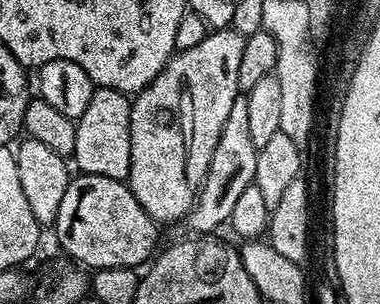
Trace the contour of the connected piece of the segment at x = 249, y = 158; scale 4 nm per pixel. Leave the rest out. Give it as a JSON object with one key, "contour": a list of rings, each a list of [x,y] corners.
{"contour":[[[240,94],[236,102],[232,102],[232,111],[228,113],[228,122],[224,122],[224,130],[220,130],[220,142],[216,142],[216,150],[212,154],[212,162],[208,166],[208,174],[204,178],[198,199],[190,207],[188,223],[191,233],[210,234],[229,221],[235,203],[254,182],[256,174],[256,158],[258,148],[252,146],[252,137],[248,127],[248,102],[245,95]]]}

